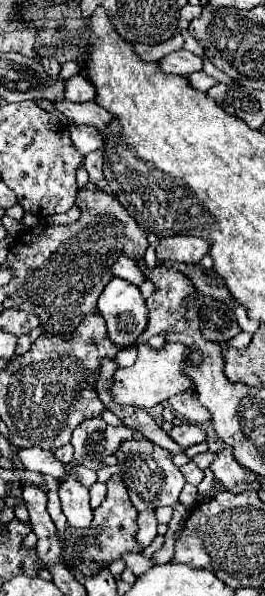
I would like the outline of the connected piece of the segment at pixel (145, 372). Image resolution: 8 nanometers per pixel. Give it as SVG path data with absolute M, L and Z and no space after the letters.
M143 343L137 347L135 365L123 367L113 375L109 393L121 405L133 405L133 407L145 407L145 409L159 405L177 393L193 389L193 383L189 381L189 377L183 375L183 363L187 361L187 357L189 357L189 351L183 343L165 343L165 347L159 351Z

